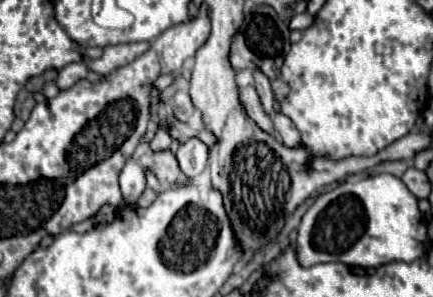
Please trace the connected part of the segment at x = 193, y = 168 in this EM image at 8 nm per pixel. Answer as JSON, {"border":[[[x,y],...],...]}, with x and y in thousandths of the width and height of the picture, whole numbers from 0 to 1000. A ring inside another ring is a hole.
{"border":[[[439,461],[425,481],[416,481],[406,529],[411,529],[411,549],[416,549],[416,576],[430,596],[448,603],[453,589],[462,589],[476,569],[480,495],[457,461]]]}

